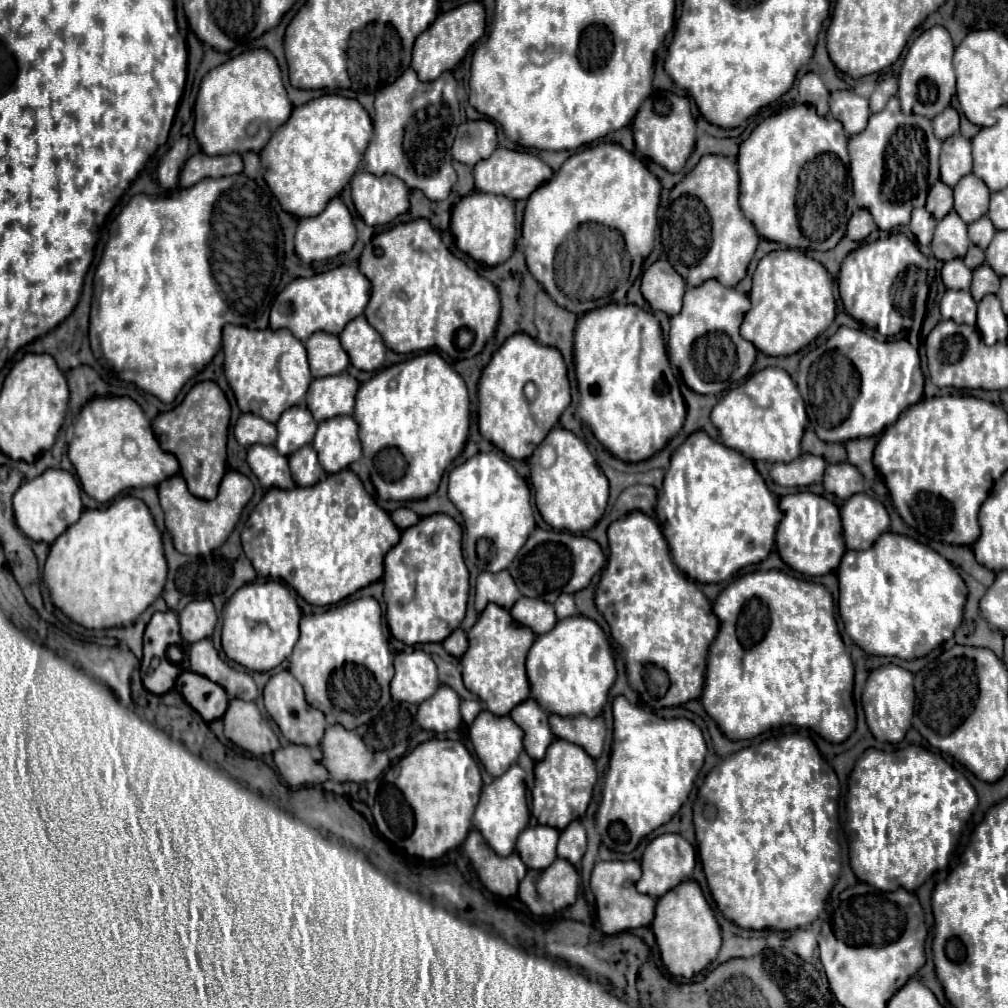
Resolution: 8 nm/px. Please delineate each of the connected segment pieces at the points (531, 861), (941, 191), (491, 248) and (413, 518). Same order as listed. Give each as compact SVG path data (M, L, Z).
M548 825L526 827L516 841L516 853L530 869L546 869L556 859L558 829Z
M942 181L934 183L928 193L926 209L934 215L934 219L942 219L944 215L948 215L952 211L952 189Z
M472 191L462 197L452 209L452 225L450 225L456 245L460 251L468 253L472 259L484 265L500 265L510 259L516 241L516 217L514 203L502 195L490 195L482 191Z
M400 507L400 509L396 509L394 513L392 513L392 521L404 531L404 529L408 529L408 527L412 527L414 523L418 523L420 521L420 517L412 511L412 509L406 509L406 507Z

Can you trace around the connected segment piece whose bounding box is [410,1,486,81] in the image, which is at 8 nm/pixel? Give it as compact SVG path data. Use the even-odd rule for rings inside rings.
M478 1L458 5L442 15L438 15L436 21L422 35L418 35L418 39L414 43L410 65L418 73L418 79L434 81L436 77L440 77L440 73L454 69L464 59L470 45L474 45L484 35L484 27L486 27L486 13L484 13L482 3L478 3Z

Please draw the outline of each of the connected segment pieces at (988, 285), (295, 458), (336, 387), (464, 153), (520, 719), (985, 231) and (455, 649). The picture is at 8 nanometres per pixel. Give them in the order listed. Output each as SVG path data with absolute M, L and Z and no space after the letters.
M986 263L982 267L976 267L974 279L972 279L972 289L970 289L970 293L974 295L974 301L982 299L982 295L996 293L998 283L1000 283L1000 277L992 271L992 267L988 267Z
M306 445L298 451L294 451L294 455L290 455L288 461L290 461L292 479L296 481L296 485L308 487L310 483L316 483L324 473L312 445Z
M346 371L314 379L306 393L306 403L316 421L330 419L330 415L352 415L358 381Z
M466 121L458 125L458 135L452 145L452 155L456 161L474 167L474 163L488 159L496 149L496 127L486 121Z
M528 697L524 703L514 707L514 711L510 711L510 717L524 731L526 753L534 761L542 759L542 755L546 755L546 747L554 739L548 725L548 713L540 707L540 703L534 697Z
M986 215L982 219L978 219L978 221L968 225L968 237L970 237L970 241L974 245L982 247L982 249L986 249L990 245L990 239L994 237L994 233L996 233L996 229L994 229L994 225L990 223L990 219Z
M456 629L450 637L446 637L442 641L444 649L454 655L454 657L462 657L466 653L466 647L468 647L468 641L466 641L466 633L462 629Z

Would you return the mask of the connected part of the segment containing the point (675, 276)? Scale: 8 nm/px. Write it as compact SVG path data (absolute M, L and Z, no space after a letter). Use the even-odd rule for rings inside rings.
M660 257L644 271L640 289L652 309L664 311L666 315L672 317L682 309L686 281L664 257Z

